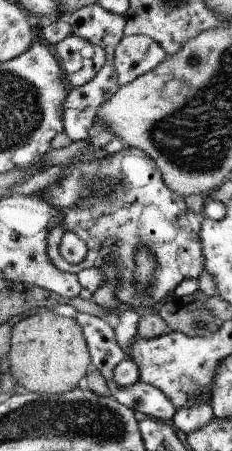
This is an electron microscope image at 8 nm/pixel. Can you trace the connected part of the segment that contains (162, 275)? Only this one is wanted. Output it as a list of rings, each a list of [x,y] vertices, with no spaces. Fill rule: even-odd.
[[[134,147],[122,148],[108,158],[92,162],[72,162],[62,182],[48,186],[39,195],[60,208],[62,216],[62,224],[50,230],[50,262],[58,270],[77,275],[90,266],[102,268],[106,260],[112,260],[120,268],[116,298],[123,309],[155,309],[182,281],[202,274],[200,218],[188,210],[182,195],[166,186],[153,158]],[[66,231],[76,234],[87,246],[87,254],[79,264],[68,263],[60,255],[60,240]],[[146,247],[154,255],[158,268],[154,270],[152,284],[144,292],[138,292],[134,284],[136,252]]]

